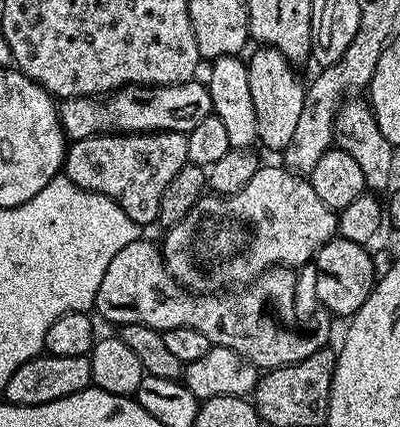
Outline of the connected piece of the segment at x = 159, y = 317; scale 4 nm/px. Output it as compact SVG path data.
M145 240L127 243L111 259L93 304L98 318L110 321L114 327L146 325L162 331L171 327L195 327L195 331L207 335L210 346L227 347L261 371L294 365L330 344L328 312L317 311L314 317L306 319L305 325L297 322L297 277L292 268L267 269L236 291L221 291L216 295L190 293L167 271L160 244L152 245Z

